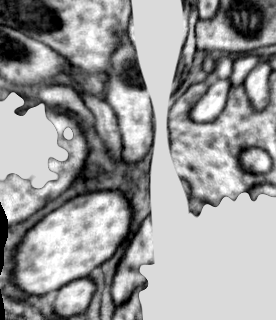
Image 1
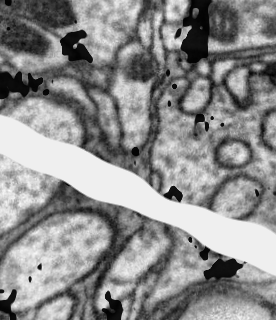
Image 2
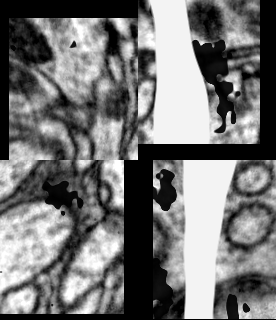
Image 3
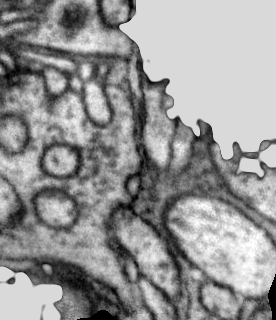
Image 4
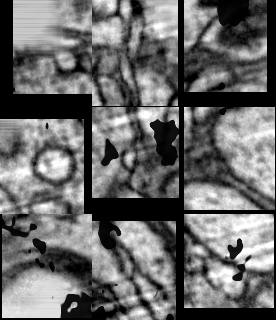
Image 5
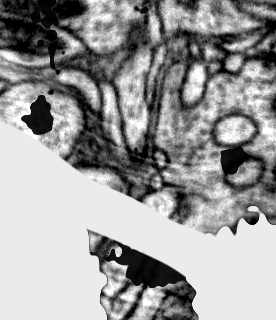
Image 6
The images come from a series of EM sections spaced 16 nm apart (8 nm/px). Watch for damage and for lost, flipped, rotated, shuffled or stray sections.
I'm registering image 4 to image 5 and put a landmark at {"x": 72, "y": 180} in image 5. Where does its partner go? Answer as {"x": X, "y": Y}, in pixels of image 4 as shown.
{"x": 79, "y": 177}

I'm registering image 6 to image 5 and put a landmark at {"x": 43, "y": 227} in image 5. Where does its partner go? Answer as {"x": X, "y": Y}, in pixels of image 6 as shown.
{"x": 265, "y": 196}

